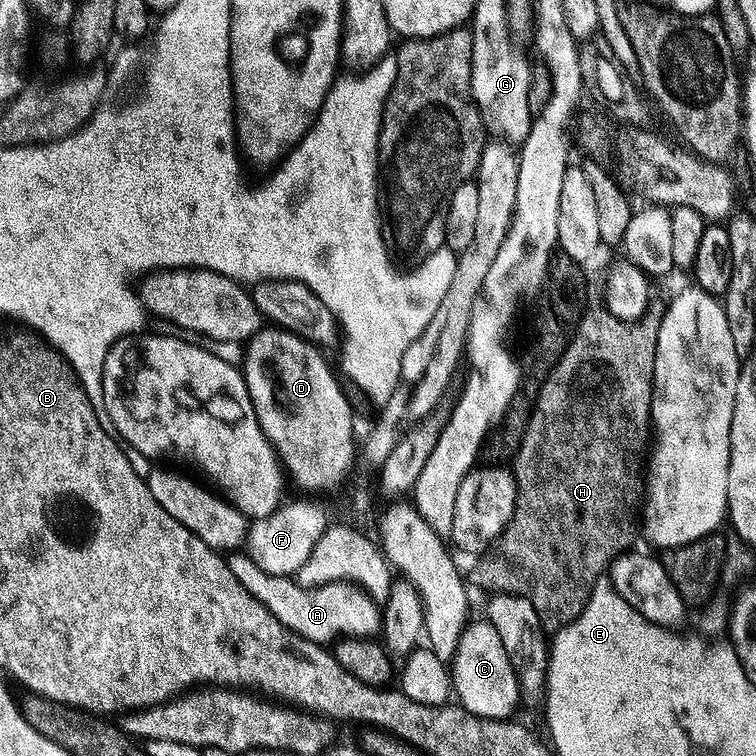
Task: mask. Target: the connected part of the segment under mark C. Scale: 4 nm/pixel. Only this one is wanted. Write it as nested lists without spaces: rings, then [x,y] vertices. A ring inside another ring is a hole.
[[[471,623],[460,636],[459,648],[452,659],[452,679],[459,705],[475,717],[507,720],[521,707],[519,671],[510,662],[498,630],[490,623]]]

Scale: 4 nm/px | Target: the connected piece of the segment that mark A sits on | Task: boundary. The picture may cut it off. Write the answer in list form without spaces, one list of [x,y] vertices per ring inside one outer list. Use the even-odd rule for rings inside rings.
[[[231,553],[227,561],[238,582],[266,606],[278,622],[308,641],[328,646],[345,638],[373,639],[381,633],[382,614],[377,603],[355,585],[339,582],[316,589],[302,589],[295,579],[266,574],[247,553]]]

